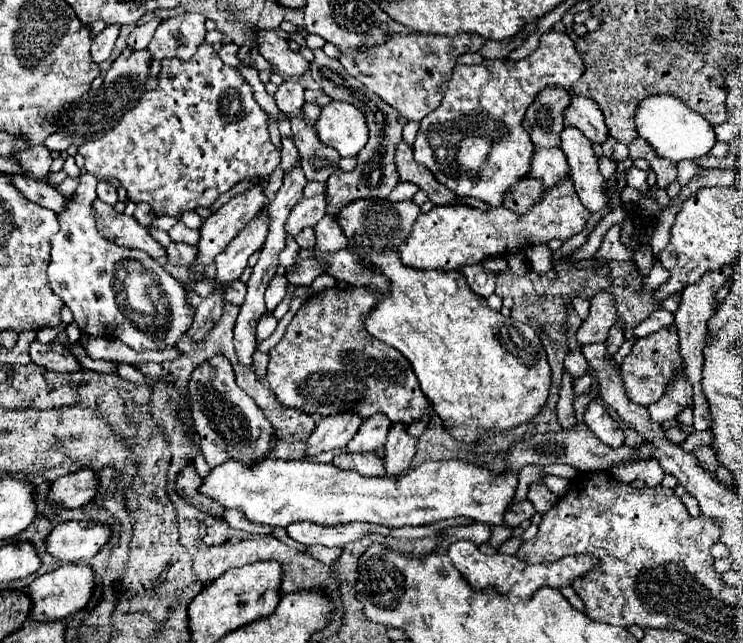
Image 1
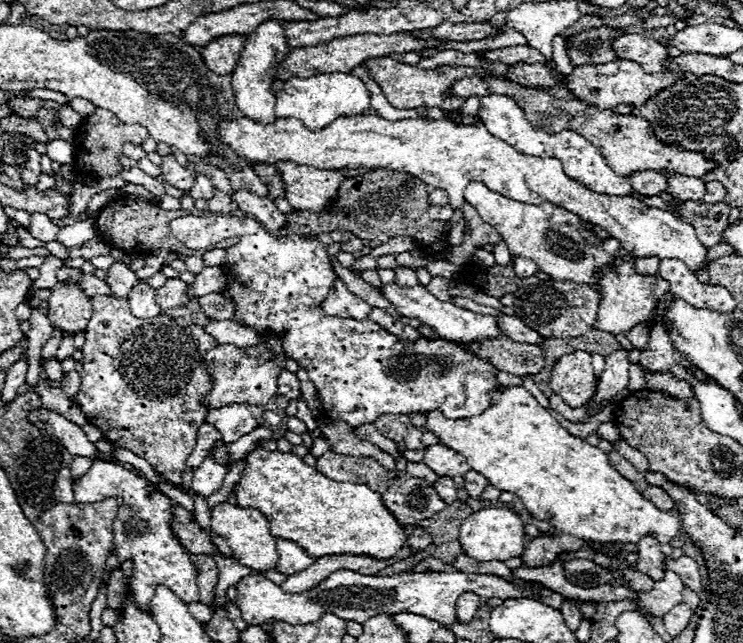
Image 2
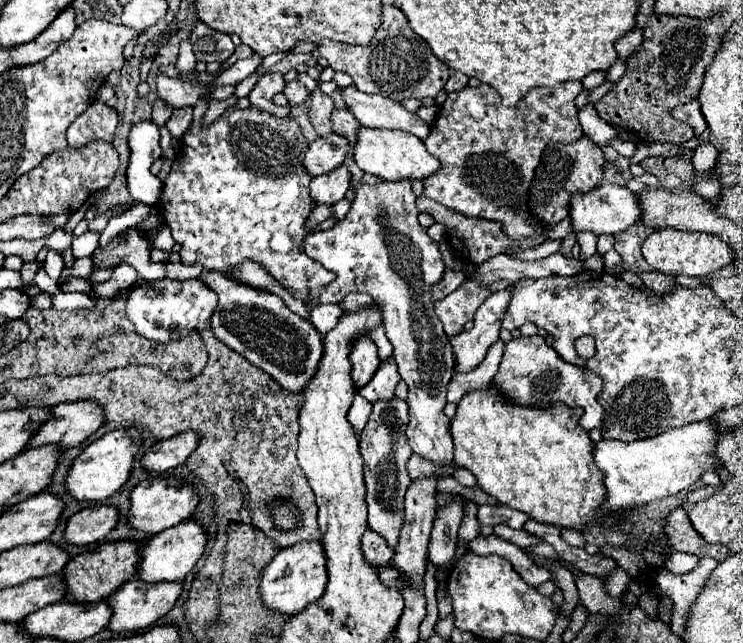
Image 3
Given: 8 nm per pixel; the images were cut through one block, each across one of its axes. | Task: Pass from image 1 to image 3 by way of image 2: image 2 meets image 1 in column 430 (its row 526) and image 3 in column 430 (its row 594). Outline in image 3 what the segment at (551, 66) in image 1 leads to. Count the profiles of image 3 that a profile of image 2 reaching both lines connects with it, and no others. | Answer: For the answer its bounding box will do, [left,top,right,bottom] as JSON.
[424,82,582,240]

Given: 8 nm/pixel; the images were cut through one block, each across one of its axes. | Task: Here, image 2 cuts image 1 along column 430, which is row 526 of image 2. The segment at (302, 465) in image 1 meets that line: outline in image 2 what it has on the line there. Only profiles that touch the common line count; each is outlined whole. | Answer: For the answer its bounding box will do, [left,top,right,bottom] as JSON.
[458,508,526,562]

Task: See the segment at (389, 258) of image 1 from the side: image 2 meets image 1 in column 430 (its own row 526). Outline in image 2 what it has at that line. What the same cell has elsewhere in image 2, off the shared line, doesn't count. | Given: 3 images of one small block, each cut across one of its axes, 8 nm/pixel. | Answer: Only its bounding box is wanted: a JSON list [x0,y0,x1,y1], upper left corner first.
[236,448,408,558]

